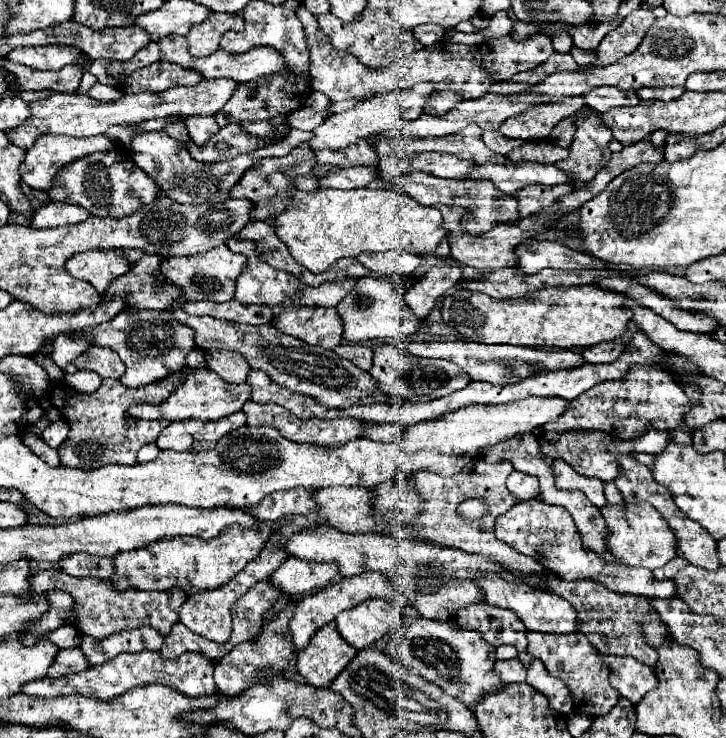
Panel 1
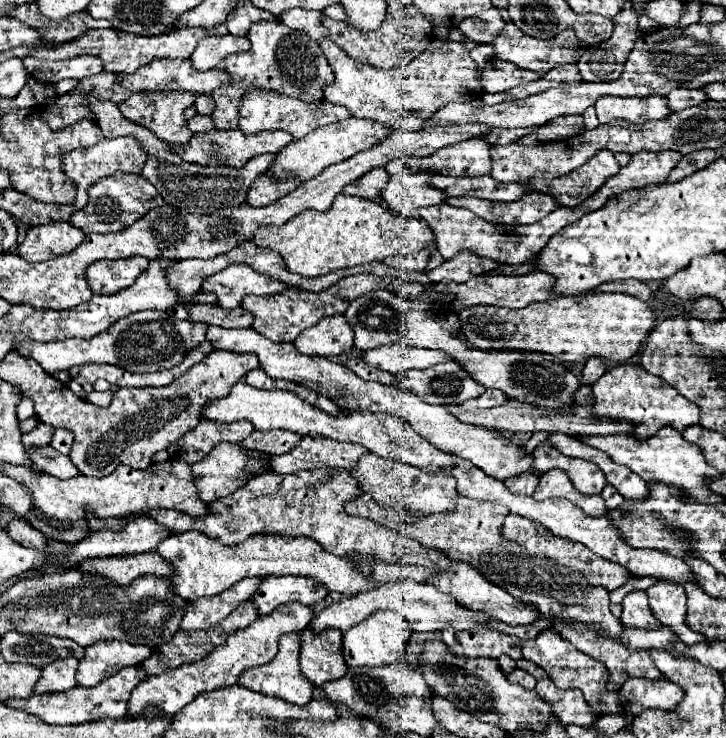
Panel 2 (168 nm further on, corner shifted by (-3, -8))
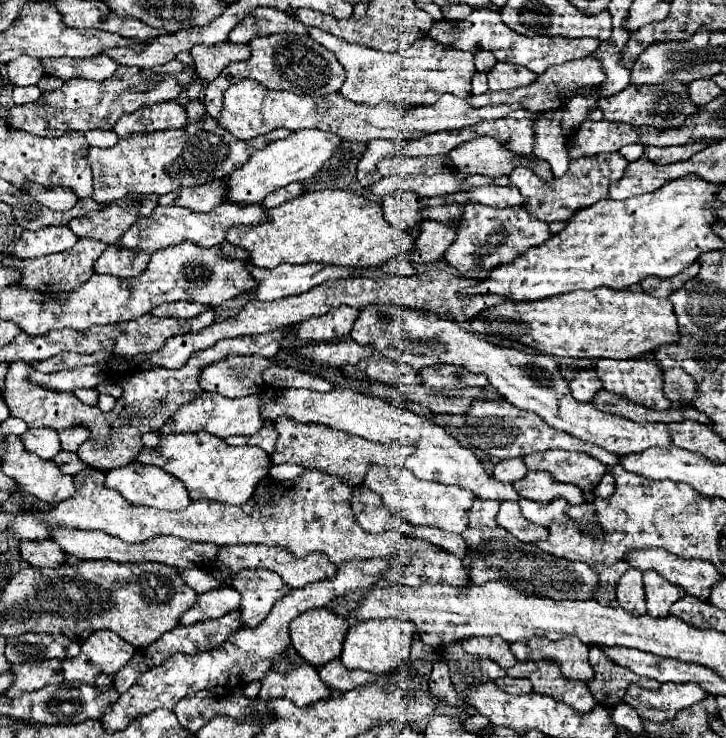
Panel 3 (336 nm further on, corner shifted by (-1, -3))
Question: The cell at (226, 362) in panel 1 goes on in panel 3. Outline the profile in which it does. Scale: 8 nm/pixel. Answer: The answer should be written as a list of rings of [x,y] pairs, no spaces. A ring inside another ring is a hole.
[[[291,327],[279,329],[273,333],[263,333],[263,335],[245,335],[245,337],[233,337],[233,339],[221,339],[209,349],[203,349],[199,353],[193,353],[191,359],[171,371],[171,369],[157,369],[157,371],[147,371],[147,373],[133,373],[123,379],[123,395],[117,399],[115,407],[109,413],[99,411],[97,407],[91,407],[87,403],[79,403],[79,399],[73,393],[61,393],[61,391],[51,391],[47,387],[39,387],[37,383],[31,383],[31,371],[35,367],[31,363],[9,363],[7,369],[7,379],[5,379],[5,403],[11,411],[13,417],[19,417],[27,423],[28,428],[47,427],[55,430],[65,429],[65,427],[87,427],[91,431],[91,437],[79,447],[77,457],[97,469],[97,471],[109,471],[115,467],[129,465],[137,459],[139,451],[143,451],[141,437],[151,431],[159,431],[167,419],[175,415],[175,411],[191,403],[191,399],[197,399],[201,393],[205,393],[199,385],[199,375],[201,371],[215,363],[223,361],[231,355],[263,355],[263,357],[273,357],[279,351],[279,341],[283,335],[287,335]]]

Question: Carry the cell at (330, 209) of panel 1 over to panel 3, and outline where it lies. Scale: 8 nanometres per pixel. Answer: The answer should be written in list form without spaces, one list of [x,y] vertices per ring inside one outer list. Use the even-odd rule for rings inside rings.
[[[323,189],[295,197],[269,209],[271,221],[261,225],[239,225],[227,233],[227,243],[251,253],[251,263],[273,269],[281,263],[327,263],[337,267],[367,267],[413,250],[415,239],[407,231],[391,227],[381,213],[381,205],[355,191]]]

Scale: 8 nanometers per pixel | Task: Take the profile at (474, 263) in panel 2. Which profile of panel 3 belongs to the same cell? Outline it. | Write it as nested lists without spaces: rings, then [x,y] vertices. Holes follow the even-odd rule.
[[[465,205],[465,213],[461,225],[457,229],[457,239],[445,251],[445,263],[459,273],[467,271],[491,271],[503,263],[511,263],[523,251],[533,245],[541,245],[549,239],[547,223],[531,217],[523,207],[507,207],[495,209],[487,205]]]

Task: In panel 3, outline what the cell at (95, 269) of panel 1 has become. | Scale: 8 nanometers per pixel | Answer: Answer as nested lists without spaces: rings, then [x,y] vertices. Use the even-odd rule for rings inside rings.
[[[109,247],[97,261],[95,261],[95,273],[107,273],[119,279],[131,279],[143,273],[143,269],[149,263],[149,255],[143,251],[129,251],[129,249],[117,249]]]

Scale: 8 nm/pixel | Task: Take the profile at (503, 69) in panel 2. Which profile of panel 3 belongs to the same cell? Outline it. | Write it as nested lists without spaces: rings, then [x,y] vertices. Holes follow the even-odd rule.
[[[499,61],[487,73],[487,77],[489,77],[489,89],[491,91],[503,91],[503,89],[515,89],[515,87],[533,83],[537,79],[537,73],[533,73],[521,65],[511,65],[511,63]]]

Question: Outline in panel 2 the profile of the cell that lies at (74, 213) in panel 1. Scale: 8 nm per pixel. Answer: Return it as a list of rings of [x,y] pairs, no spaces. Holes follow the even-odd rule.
[[[69,222],[33,226],[29,228],[25,240],[19,244],[17,254],[27,262],[51,260],[55,256],[69,254],[83,240],[85,234],[79,228],[73,228]]]

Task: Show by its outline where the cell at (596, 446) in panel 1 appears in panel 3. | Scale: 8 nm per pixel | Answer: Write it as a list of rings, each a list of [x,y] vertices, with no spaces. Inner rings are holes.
[[[539,451],[525,455],[523,461],[529,471],[549,471],[557,481],[573,483],[585,493],[593,491],[607,473],[607,467],[587,453]]]

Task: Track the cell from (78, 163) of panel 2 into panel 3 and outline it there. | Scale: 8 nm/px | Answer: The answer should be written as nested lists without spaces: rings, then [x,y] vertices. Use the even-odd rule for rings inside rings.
[[[205,117],[203,121],[191,123],[183,129],[129,135],[127,139],[119,139],[117,145],[111,149],[89,147],[87,159],[93,171],[93,195],[91,197],[97,203],[109,203],[133,191],[135,193],[153,191],[157,195],[163,195],[167,191],[177,191],[179,187],[207,183],[213,177],[227,177],[235,169],[243,167],[255,151],[287,135],[289,135],[287,129],[275,129],[267,135],[261,135],[249,141],[241,141],[241,139],[235,139],[231,131],[223,129],[219,121]]]

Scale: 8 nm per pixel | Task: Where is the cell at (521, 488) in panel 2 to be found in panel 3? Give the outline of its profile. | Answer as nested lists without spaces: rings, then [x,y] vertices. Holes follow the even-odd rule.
[[[505,459],[499,461],[493,469],[493,477],[499,479],[501,483],[515,483],[519,479],[523,479],[527,475],[527,467],[523,463],[523,459]]]

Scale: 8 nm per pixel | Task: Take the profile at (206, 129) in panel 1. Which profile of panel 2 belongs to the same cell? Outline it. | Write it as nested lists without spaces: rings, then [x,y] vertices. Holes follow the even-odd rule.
[[[195,114],[189,122],[187,122],[191,132],[209,132],[213,130],[213,122],[211,116],[203,116],[203,114]]]

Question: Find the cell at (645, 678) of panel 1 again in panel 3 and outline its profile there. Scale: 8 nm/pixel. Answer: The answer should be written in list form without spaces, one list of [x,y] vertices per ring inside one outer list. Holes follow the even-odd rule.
[[[631,683],[623,701],[629,703],[643,719],[669,721],[681,709],[705,699],[705,695],[707,693],[695,683],[663,683],[657,691],[635,687],[635,683]]]

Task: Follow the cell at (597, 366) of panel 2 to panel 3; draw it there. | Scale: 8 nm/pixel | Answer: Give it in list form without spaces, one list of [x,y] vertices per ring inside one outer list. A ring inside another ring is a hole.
[[[595,369],[591,371],[577,371],[573,381],[569,383],[571,387],[571,395],[577,399],[577,401],[591,401],[593,395],[603,387]]]

